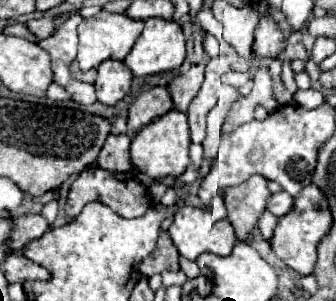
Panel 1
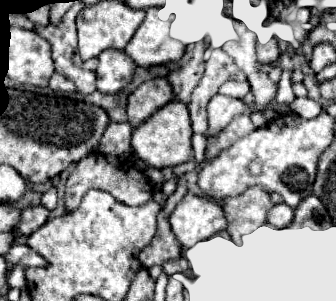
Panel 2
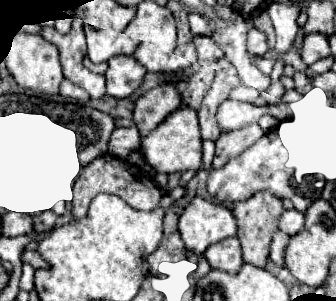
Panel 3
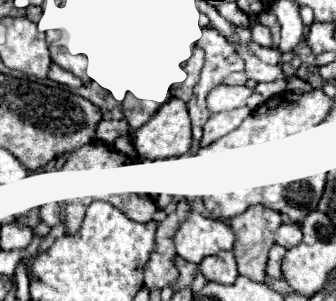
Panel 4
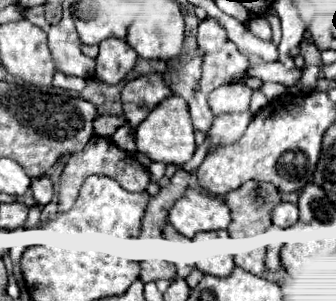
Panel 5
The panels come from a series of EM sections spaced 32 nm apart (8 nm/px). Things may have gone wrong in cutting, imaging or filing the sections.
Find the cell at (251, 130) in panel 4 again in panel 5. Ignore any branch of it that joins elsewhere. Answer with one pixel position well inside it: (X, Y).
(284, 142)

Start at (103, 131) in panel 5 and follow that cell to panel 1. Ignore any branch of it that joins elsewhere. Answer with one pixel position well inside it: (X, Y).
(115, 156)

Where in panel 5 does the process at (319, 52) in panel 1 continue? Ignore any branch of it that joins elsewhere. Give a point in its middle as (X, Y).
(321, 29)

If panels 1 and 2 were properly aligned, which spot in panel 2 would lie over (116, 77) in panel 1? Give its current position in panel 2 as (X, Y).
(117, 66)

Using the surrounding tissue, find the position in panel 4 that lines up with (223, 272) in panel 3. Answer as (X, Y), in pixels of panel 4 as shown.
(218, 284)

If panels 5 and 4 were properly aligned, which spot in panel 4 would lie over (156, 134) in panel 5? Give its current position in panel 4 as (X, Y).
(156, 137)

